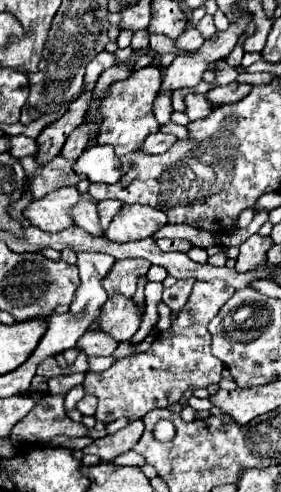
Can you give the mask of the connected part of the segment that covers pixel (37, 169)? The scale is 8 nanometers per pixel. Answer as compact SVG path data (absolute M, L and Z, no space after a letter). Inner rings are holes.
M58 155L60 159L52 159L46 167L40 167L34 157L24 157L20 159L26 177L30 179L30 191L34 195L34 199L42 199L46 193L50 193L52 189L60 189L66 185L76 185L80 181L80 177L72 171L72 163L64 159L62 155Z

